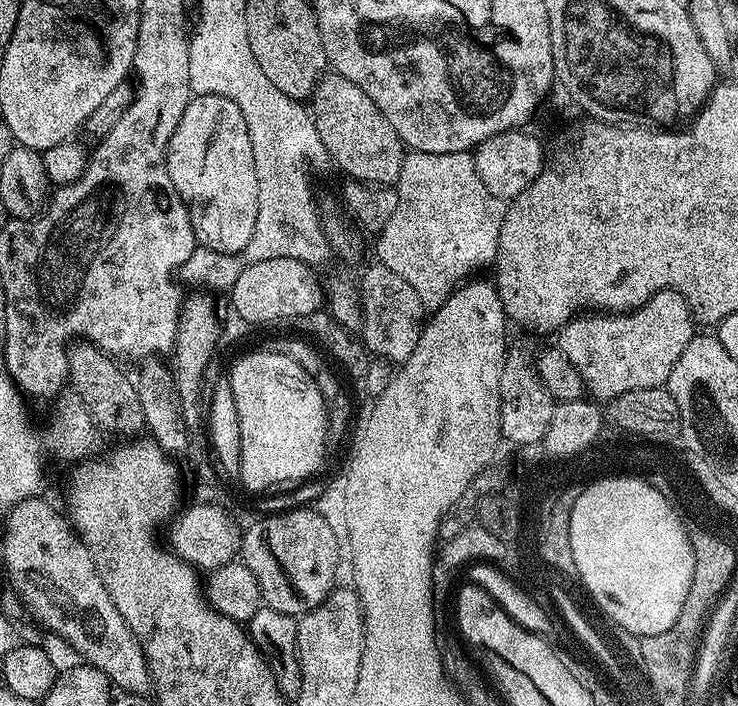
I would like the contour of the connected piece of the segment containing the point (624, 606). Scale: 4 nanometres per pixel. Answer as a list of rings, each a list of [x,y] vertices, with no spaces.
[[[613,482],[613,483],[612,483],[612,484],[595,484],[595,486],[593,486],[593,487],[592,487],[592,492],[583,492],[583,493],[582,493],[582,494],[581,494],[581,496],[580,496],[580,497],[578,497],[578,498],[577,498],[577,501],[576,501],[576,502],[574,502],[574,506],[573,506],[573,508],[572,508],[572,513],[571,513],[571,514],[570,514],[570,522],[569,522],[569,536],[570,536],[570,550],[571,550],[571,551],[572,551],[572,554],[573,554],[573,556],[574,556],[574,563],[575,563],[575,565],[576,565],[576,567],[577,567],[577,570],[578,570],[578,574],[579,574],[579,575],[580,575],[580,578],[581,578],[581,581],[582,581],[582,582],[583,582],[583,583],[584,583],[584,588],[585,588],[585,590],[586,590],[586,592],[587,592],[587,593],[588,593],[588,595],[589,595],[589,596],[591,596],[591,597],[592,597],[592,600],[593,600],[593,602],[594,602],[594,603],[595,603],[595,604],[596,604],[596,606],[597,606],[597,608],[599,608],[599,609],[600,609],[600,611],[601,611],[601,612],[603,612],[603,613],[604,613],[604,615],[606,615],[606,616],[609,616],[609,617],[610,617],[610,618],[611,618],[611,620],[613,620],[613,622],[615,622],[615,624],[617,624],[617,625],[618,625],[618,626],[622,626],[622,627],[623,627],[623,628],[625,628],[625,629],[626,629],[626,630],[630,630],[630,631],[631,631],[631,632],[633,632],[633,633],[634,633],[634,634],[638,634],[638,635],[639,635],[639,636],[649,636],[649,635],[650,635],[650,634],[662,634],[662,633],[663,633],[663,632],[665,632],[665,631],[666,631],[666,630],[670,630],[670,626],[674,626],[674,622],[675,622],[675,621],[676,621],[676,619],[677,619],[677,618],[678,618],[678,614],[682,614],[682,602],[686,602],[686,594],[687,594],[687,593],[688,593],[688,591],[689,591],[689,590],[690,590],[690,582],[691,582],[691,581],[692,581],[692,575],[693,575],[693,574],[694,574],[694,562],[695,562],[695,561],[696,561],[696,553],[695,553],[695,551],[694,551],[694,549],[693,549],[693,546],[692,546],[692,540],[691,540],[691,539],[690,539],[690,538],[688,538],[688,537],[687,537],[687,532],[686,532],[686,530],[685,530],[685,529],[684,529],[684,526],[683,526],[683,522],[682,522],[682,521],[681,521],[681,520],[680,520],[680,513],[678,513],[678,512],[677,512],[677,511],[676,511],[676,513],[675,513],[675,514],[673,514],[673,515],[672,515],[672,516],[664,516],[664,500],[660,500],[660,495],[659,495],[659,496],[658,496],[658,500],[656,500],[656,492],[640,492],[640,484],[631,484],[631,482]]]

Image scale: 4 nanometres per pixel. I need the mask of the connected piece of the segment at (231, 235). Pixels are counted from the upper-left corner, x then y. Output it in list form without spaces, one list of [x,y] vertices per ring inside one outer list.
[[[193,95],[168,139],[166,167],[174,190],[188,208],[197,245],[204,247],[205,244],[208,252],[221,254],[234,254],[243,249],[253,233],[254,218],[258,216],[258,178],[254,174],[254,150],[250,150],[250,134],[238,106],[221,96]]]

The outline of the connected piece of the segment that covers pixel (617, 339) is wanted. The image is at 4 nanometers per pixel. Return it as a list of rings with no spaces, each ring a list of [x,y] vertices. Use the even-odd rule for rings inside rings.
[[[671,290],[652,296],[635,312],[592,318],[596,320],[584,319],[588,318],[577,318],[560,329],[558,346],[576,368],[587,395],[596,402],[611,402],[639,388],[665,387],[670,370],[674,370],[674,362],[678,362],[679,355],[694,335],[688,303]]]

